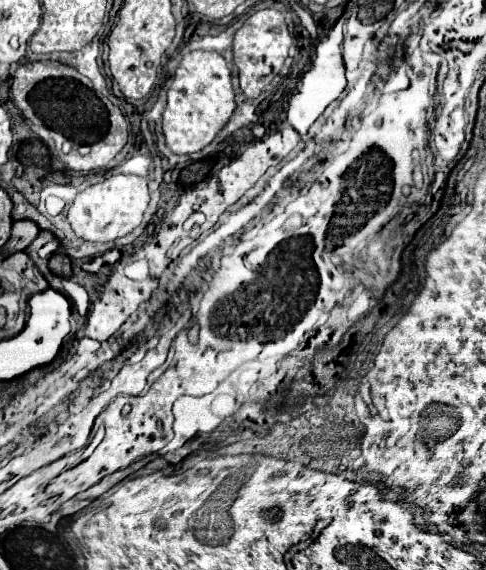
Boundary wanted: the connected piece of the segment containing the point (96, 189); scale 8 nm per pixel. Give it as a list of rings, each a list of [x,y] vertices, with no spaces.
[[[111,176],[77,194],[67,212],[73,232],[87,242],[113,242],[133,232],[147,210],[149,188],[145,176]]]

